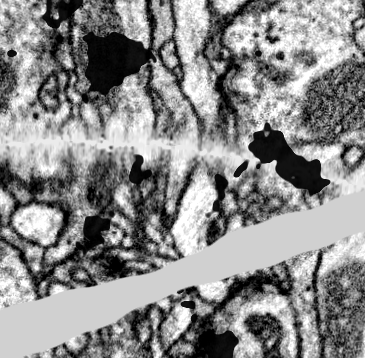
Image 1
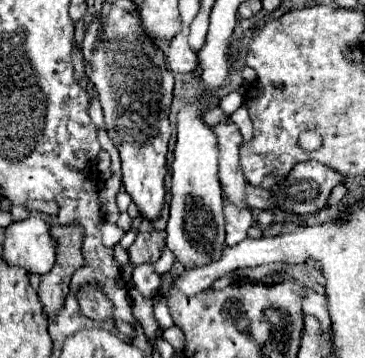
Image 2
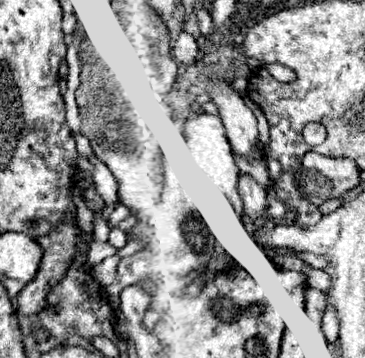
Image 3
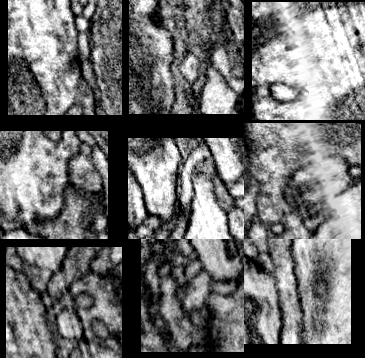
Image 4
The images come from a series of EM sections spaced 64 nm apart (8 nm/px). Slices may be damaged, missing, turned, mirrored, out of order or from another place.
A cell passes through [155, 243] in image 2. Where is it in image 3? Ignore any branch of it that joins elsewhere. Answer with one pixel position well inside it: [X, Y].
[135, 269]

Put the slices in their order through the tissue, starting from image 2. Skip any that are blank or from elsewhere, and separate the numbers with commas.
2, 3, 4, 1

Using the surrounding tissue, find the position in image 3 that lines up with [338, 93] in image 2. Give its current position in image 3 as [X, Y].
[347, 87]

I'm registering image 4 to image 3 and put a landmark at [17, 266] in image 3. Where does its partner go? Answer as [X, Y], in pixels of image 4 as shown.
[43, 259]

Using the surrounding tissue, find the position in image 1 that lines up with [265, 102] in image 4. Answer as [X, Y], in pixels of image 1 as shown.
[244, 76]

